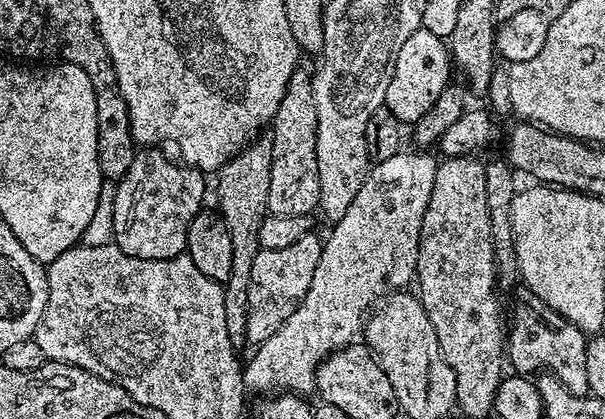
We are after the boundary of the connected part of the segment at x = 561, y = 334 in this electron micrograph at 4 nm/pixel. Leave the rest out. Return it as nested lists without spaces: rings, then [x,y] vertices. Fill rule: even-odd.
[[[538,300],[532,302],[533,306],[521,305],[517,314],[513,317],[513,329],[507,333],[507,361],[513,365],[518,374],[521,375],[548,375],[559,379],[567,391],[571,391],[580,397],[589,393],[587,383],[587,335],[579,327],[575,327],[570,321],[558,319],[550,310],[546,309],[544,303]]]

